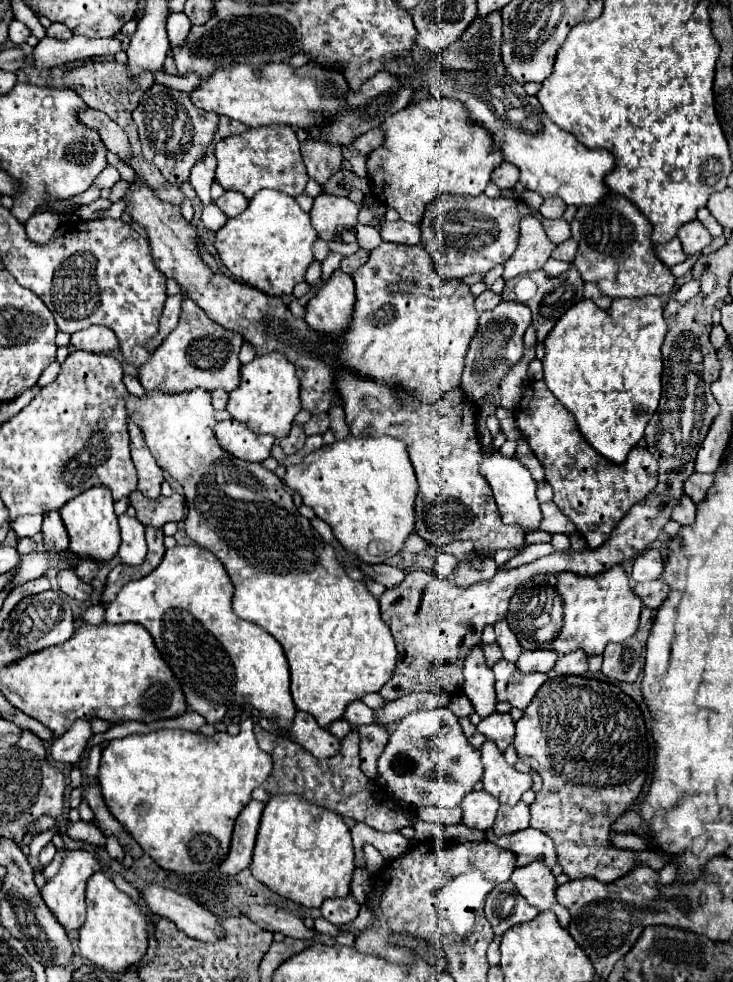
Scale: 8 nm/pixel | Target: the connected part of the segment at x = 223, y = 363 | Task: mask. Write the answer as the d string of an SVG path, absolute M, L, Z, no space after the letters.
M184 298L178 328L154 350L146 364L138 366L138 380L146 392L186 392L194 388L210 392L224 388L226 392L232 392L240 384L240 346L242 338L238 334L212 322L204 310L200 310L190 298Z

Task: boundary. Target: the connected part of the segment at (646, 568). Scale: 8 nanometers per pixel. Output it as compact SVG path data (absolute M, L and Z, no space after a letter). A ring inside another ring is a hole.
M650 548L646 552L642 552L636 560L634 560L634 568L632 568L632 578L634 582L646 582L646 580L658 580L662 574L664 562L662 556L656 548Z

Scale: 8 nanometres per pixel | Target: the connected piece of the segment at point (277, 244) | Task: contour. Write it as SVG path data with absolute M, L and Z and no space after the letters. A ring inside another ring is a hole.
M260 190L240 216L230 218L216 232L214 246L232 276L270 296L290 296L294 286L304 282L304 274L314 262L312 244L316 238L310 216L292 196L278 190Z

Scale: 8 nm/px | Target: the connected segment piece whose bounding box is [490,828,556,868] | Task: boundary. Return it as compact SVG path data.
M526 828L522 832L514 832L512 836L502 836L502 838L496 838L490 832L490 840L500 848L516 854L516 868L532 864L536 860L544 862L550 868L556 864L556 852L552 840L544 836L544 832L536 832L534 828Z

